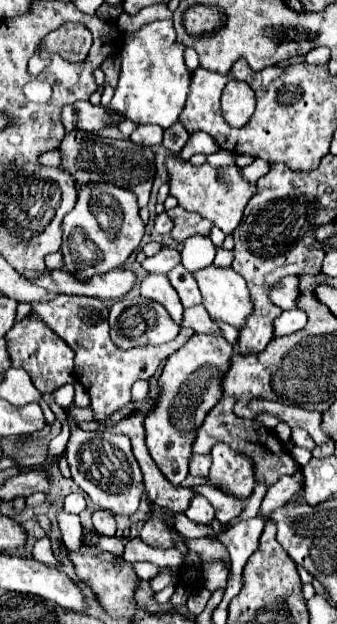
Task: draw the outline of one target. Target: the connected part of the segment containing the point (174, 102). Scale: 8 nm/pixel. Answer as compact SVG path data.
M153 21L143 25L135 35L125 41L121 49L121 73L115 97L109 103L109 109L119 111L125 119L137 123L155 123L163 129L171 127L187 101L189 83L193 73L185 65L185 47L175 41L173 21Z

